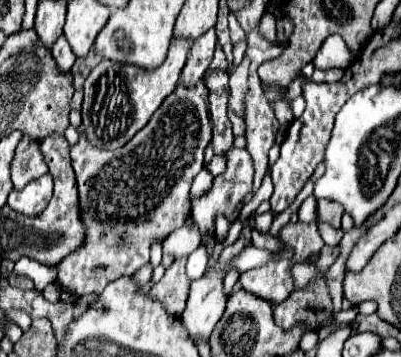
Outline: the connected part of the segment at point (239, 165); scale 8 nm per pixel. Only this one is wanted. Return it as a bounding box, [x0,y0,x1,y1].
[192,148,254,258]

